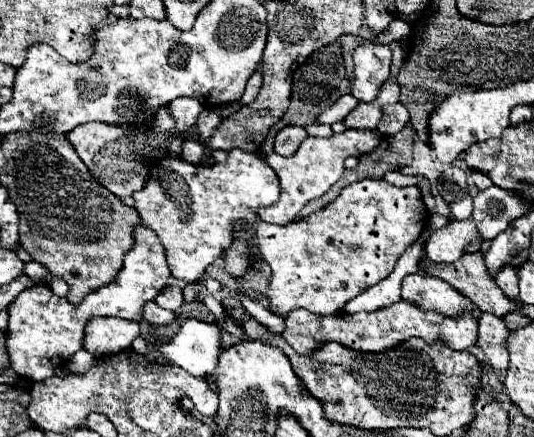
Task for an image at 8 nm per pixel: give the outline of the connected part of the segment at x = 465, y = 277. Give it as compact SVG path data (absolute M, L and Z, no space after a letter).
M485 243L485 245L481 247L481 251L477 251L477 253L465 253L457 263L433 263L433 261L429 261L429 259L423 259L423 261L419 261L419 269L423 269L427 275L433 275L433 277L439 277L439 279L447 281L447 283L449 283L453 289L457 289L461 295L469 297L483 313L489 311L489 313L493 313L493 315L497 315L497 317L503 317L505 313L509 313L509 311L515 309L515 301L507 299L507 297L501 293L501 289L497 287L495 279L487 273L487 267L485 267L485 263L483 263L483 253L487 251L487 247L489 247L489 243Z

